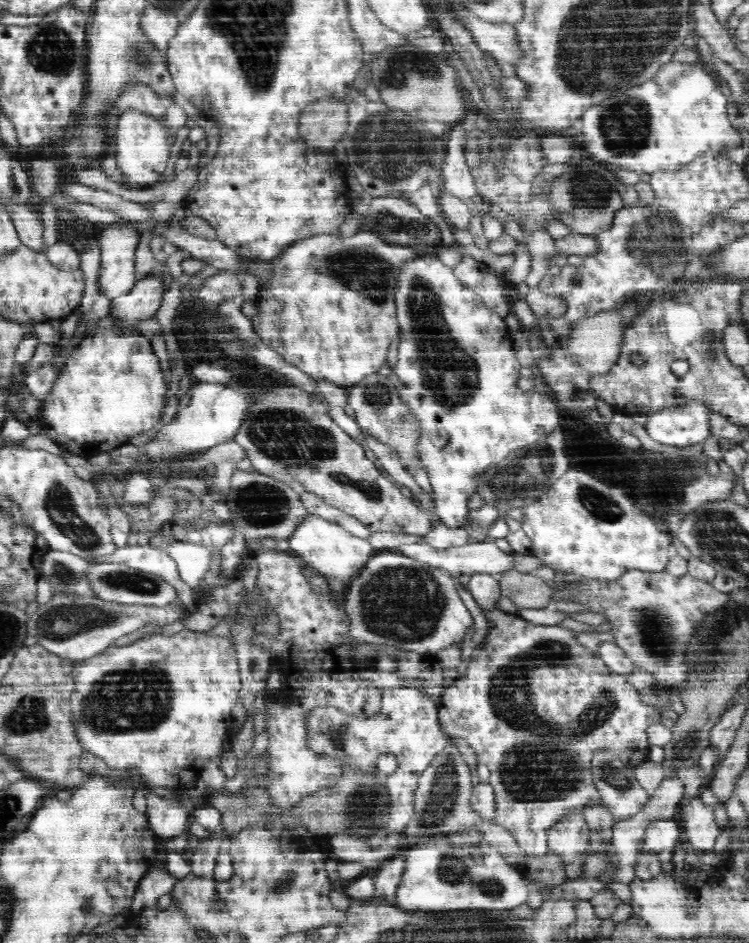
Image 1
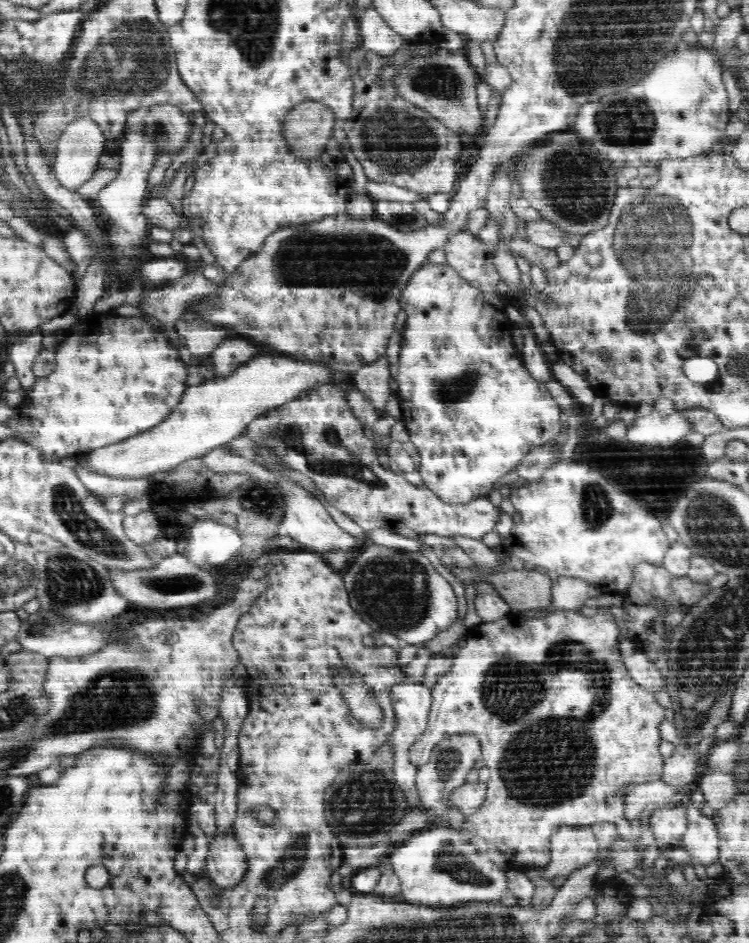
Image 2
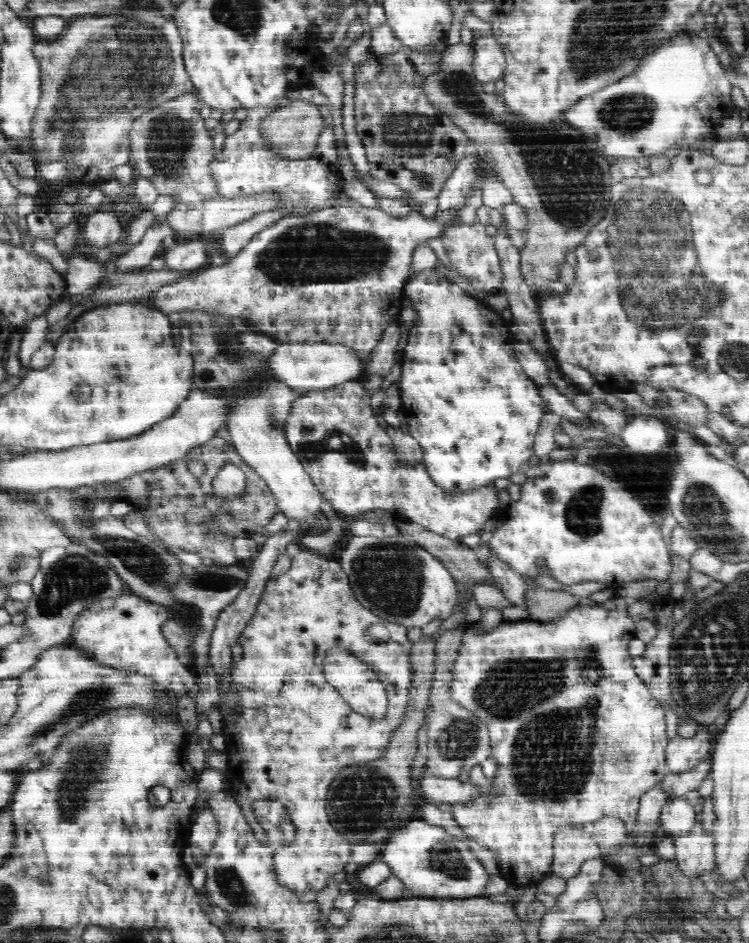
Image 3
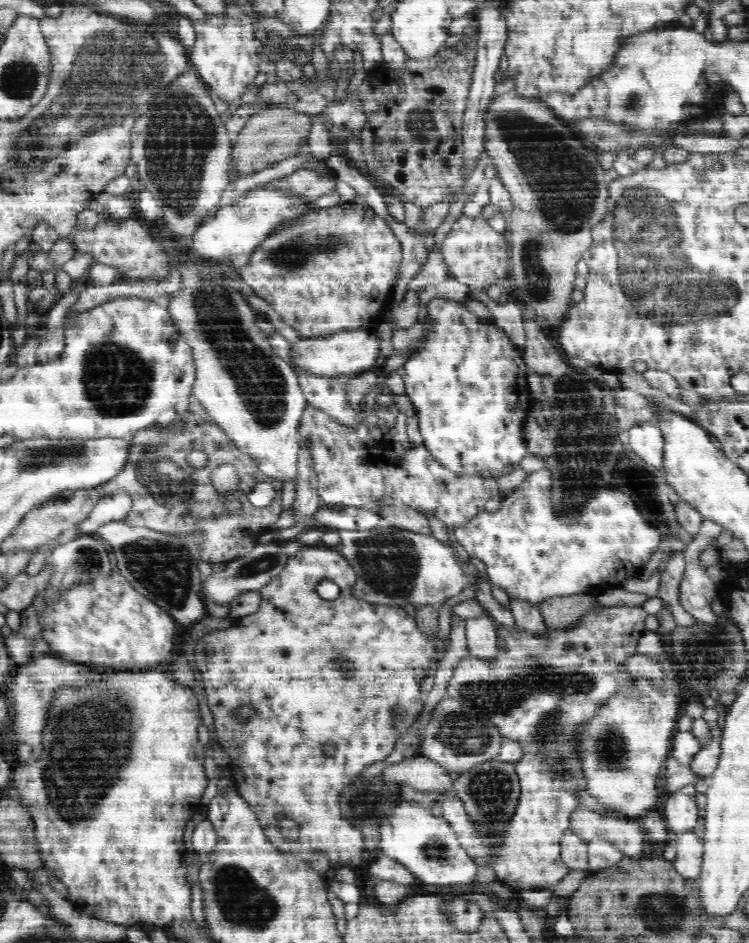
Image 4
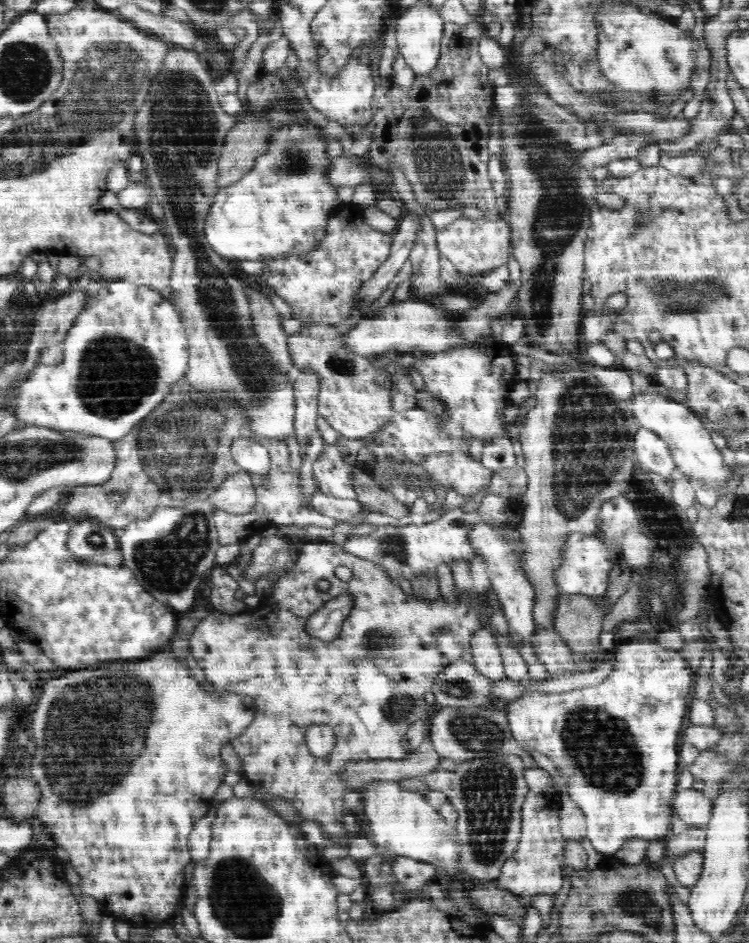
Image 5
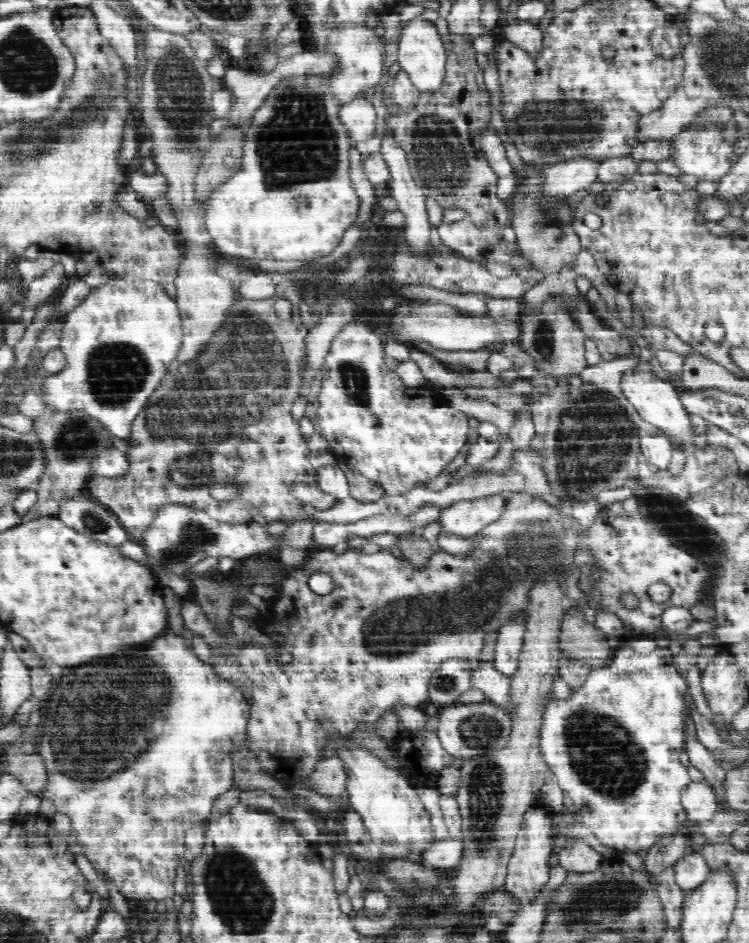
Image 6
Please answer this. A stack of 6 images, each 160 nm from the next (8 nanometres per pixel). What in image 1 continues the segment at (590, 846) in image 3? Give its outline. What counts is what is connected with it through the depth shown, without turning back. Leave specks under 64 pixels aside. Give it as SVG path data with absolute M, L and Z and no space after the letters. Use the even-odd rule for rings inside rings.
M569 814L547 832L547 845L564 864L586 857L589 853L590 828L583 814Z

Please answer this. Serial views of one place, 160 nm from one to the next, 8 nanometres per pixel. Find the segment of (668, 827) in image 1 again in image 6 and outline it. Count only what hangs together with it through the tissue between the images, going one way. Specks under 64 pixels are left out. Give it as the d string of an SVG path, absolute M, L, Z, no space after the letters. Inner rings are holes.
M692 781L682 789L681 803L690 822L711 820L718 812L717 799L712 788Z

